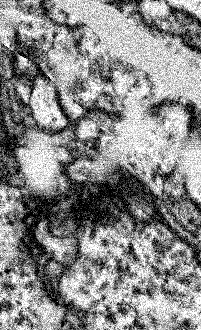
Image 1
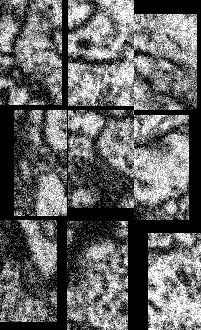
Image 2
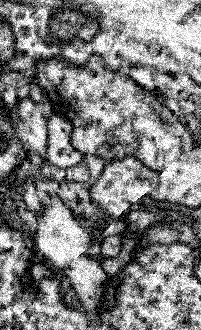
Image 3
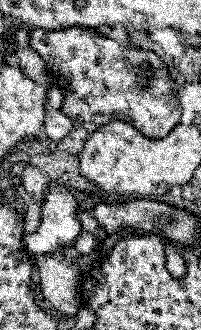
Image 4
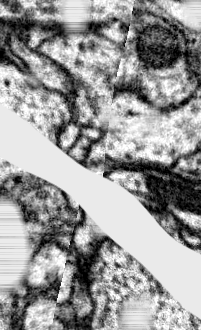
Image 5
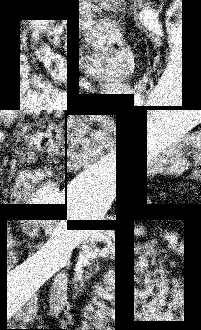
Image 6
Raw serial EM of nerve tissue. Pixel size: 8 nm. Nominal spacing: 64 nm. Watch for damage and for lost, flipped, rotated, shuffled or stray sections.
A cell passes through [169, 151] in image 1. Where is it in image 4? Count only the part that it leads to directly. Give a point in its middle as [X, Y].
[118, 157]

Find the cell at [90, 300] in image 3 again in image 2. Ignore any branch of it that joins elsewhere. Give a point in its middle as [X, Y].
[50, 256]

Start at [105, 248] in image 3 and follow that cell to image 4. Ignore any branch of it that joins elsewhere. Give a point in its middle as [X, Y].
[87, 244]

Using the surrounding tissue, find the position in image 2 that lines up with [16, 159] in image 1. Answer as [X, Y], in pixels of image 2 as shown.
[26, 180]

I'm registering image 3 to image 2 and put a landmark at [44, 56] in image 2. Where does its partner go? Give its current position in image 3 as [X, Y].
[62, 71]

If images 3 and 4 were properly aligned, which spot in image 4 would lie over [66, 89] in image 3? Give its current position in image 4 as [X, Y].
[56, 59]

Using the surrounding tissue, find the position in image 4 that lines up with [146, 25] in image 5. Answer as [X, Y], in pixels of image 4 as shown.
[135, 53]

